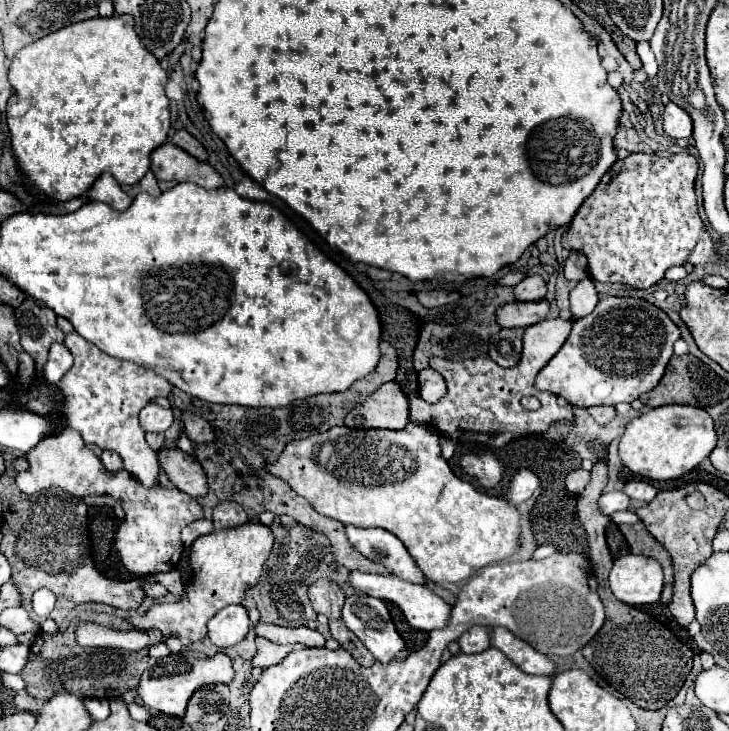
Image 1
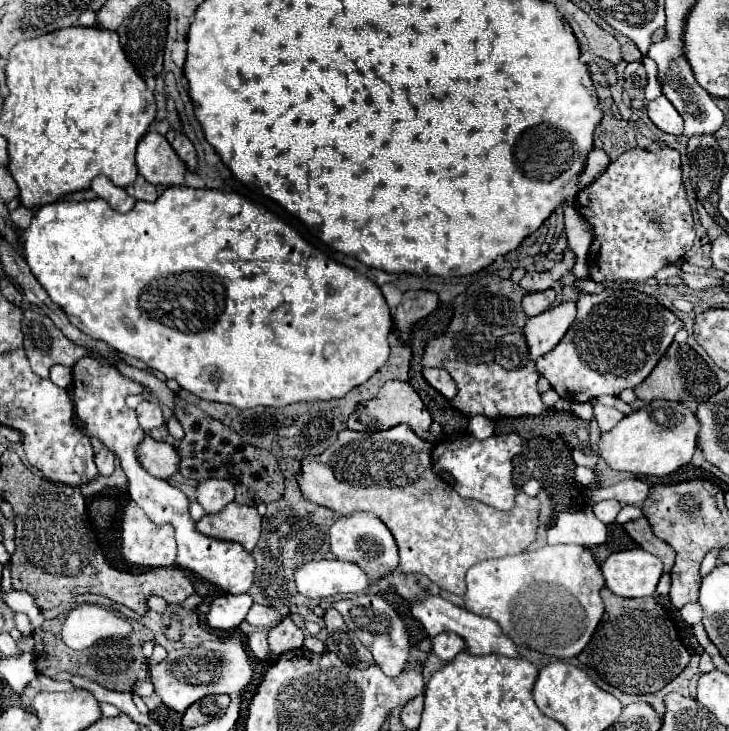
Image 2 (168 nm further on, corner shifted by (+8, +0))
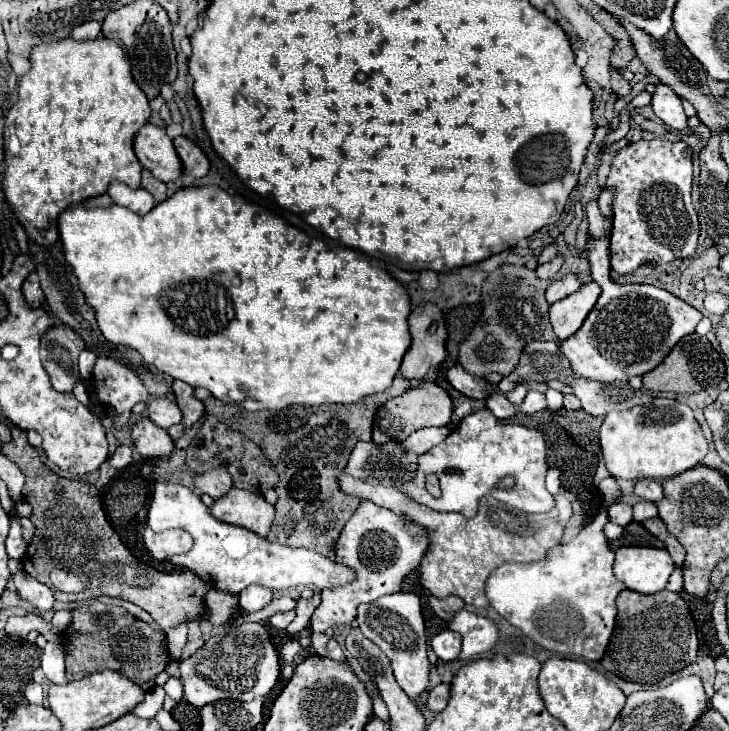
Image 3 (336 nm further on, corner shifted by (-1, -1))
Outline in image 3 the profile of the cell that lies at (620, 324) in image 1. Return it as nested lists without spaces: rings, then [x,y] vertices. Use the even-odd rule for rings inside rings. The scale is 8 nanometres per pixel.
[[[587,236],[587,240],[591,278],[599,284],[601,296],[583,326],[571,338],[561,342],[559,348],[569,360],[573,374],[579,378],[597,380],[601,384],[629,382],[633,376],[643,376],[655,370],[671,348],[695,330],[703,314],[663,288],[647,284],[619,286],[609,276],[609,236]]]

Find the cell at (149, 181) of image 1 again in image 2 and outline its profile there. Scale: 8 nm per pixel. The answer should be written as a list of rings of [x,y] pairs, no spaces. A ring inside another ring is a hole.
[[[138,177],[132,185],[128,185],[126,191],[130,195],[134,195],[138,201],[154,201],[158,197],[156,187],[150,185],[150,183],[146,183],[146,179],[142,179],[142,177]]]

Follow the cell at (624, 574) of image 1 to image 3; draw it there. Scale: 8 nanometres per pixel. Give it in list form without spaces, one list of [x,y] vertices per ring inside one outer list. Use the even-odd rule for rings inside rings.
[[[623,546],[615,552],[615,576],[629,588],[641,594],[661,592],[675,570],[667,550],[645,546]]]

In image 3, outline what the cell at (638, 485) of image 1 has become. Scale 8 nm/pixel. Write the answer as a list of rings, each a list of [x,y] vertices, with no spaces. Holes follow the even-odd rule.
[[[645,478],[645,480],[639,480],[633,488],[635,496],[639,496],[641,500],[649,500],[649,502],[659,502],[663,498],[663,488],[661,488],[661,482],[657,480],[651,480],[651,478]]]

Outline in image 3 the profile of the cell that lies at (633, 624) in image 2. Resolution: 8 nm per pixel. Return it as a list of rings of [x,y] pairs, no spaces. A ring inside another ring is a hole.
[[[623,590],[617,596],[617,622],[601,668],[629,682],[657,684],[697,660],[697,628],[685,600],[669,590],[645,596]]]

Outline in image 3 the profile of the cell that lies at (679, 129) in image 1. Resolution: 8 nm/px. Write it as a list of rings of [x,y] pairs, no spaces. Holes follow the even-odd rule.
[[[659,84],[653,94],[653,112],[671,128],[687,130],[687,116],[681,106],[681,98],[665,84]]]

